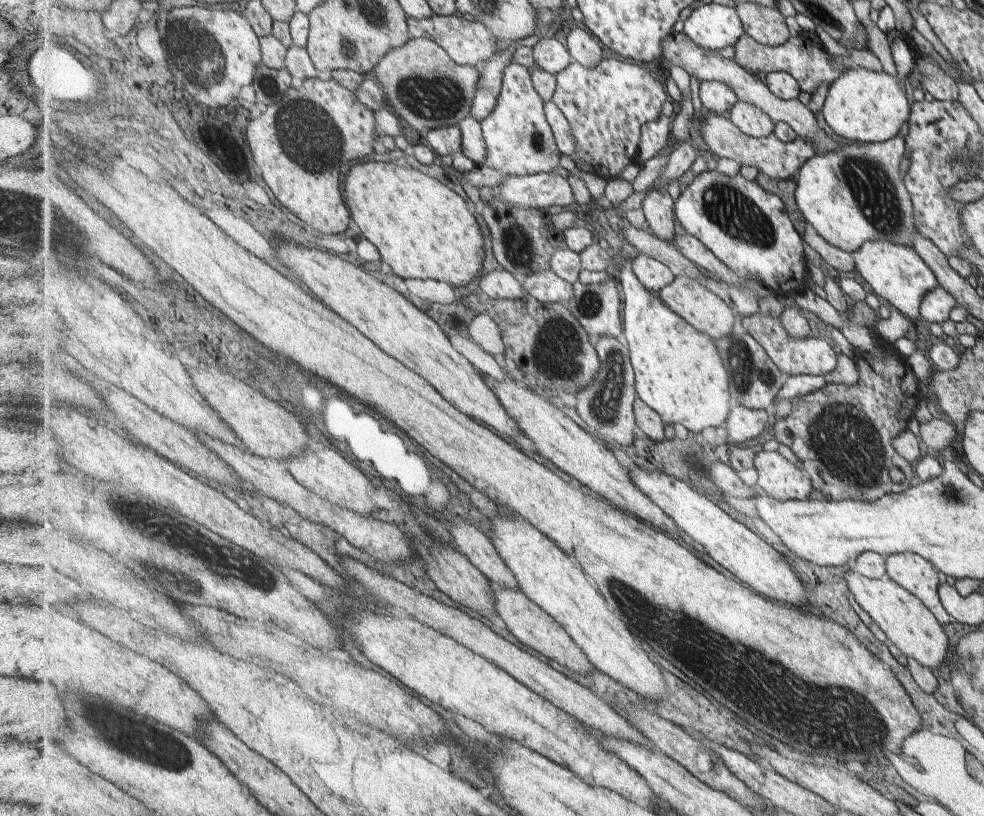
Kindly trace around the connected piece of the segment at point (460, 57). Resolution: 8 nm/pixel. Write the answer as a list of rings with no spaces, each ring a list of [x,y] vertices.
[[[462,14],[435,15],[432,18],[416,20],[408,18],[408,28],[412,39],[430,39],[436,41],[459,65],[479,67],[483,62],[491,59],[496,53],[497,39],[481,22],[465,20]]]

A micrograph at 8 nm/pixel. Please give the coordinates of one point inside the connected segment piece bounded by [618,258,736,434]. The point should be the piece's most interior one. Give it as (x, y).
(680, 374)

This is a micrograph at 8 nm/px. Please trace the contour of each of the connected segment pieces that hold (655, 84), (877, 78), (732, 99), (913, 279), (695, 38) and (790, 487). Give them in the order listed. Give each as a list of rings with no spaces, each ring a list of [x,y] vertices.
[[[611,58],[601,62],[596,68],[589,69],[573,61],[566,70],[556,76],[556,80],[557,89],[551,101],[557,104],[572,126],[572,134],[576,138],[576,151],[569,157],[575,164],[581,167],[589,165],[594,173],[612,180],[619,179],[629,164],[641,162],[642,129],[646,123],[658,120],[663,104],[670,101],[666,88],[651,74],[650,67],[645,64],[641,66],[631,60]]]
[[[864,67],[851,68],[826,93],[823,117],[835,134],[849,139],[849,142],[886,142],[898,134],[899,126],[909,114],[903,88],[899,88],[899,82],[885,72],[873,72]]]
[[[703,81],[700,84],[702,105],[717,114],[727,115],[739,101],[733,88],[722,81]]]
[[[885,240],[870,241],[854,253],[854,258],[856,270],[871,286],[873,292],[909,320],[920,316],[919,306],[925,296],[940,288],[933,272],[909,245],[894,244]]]
[[[712,2],[693,10],[691,17],[683,23],[683,33],[697,46],[713,51],[721,50],[721,48],[727,49],[727,46],[735,46],[741,36],[746,34],[746,31],[736,6],[729,8],[729,6],[721,6],[719,3]]]
[[[760,451],[755,465],[761,490],[777,501],[806,500],[814,490],[807,473],[778,451]]]

